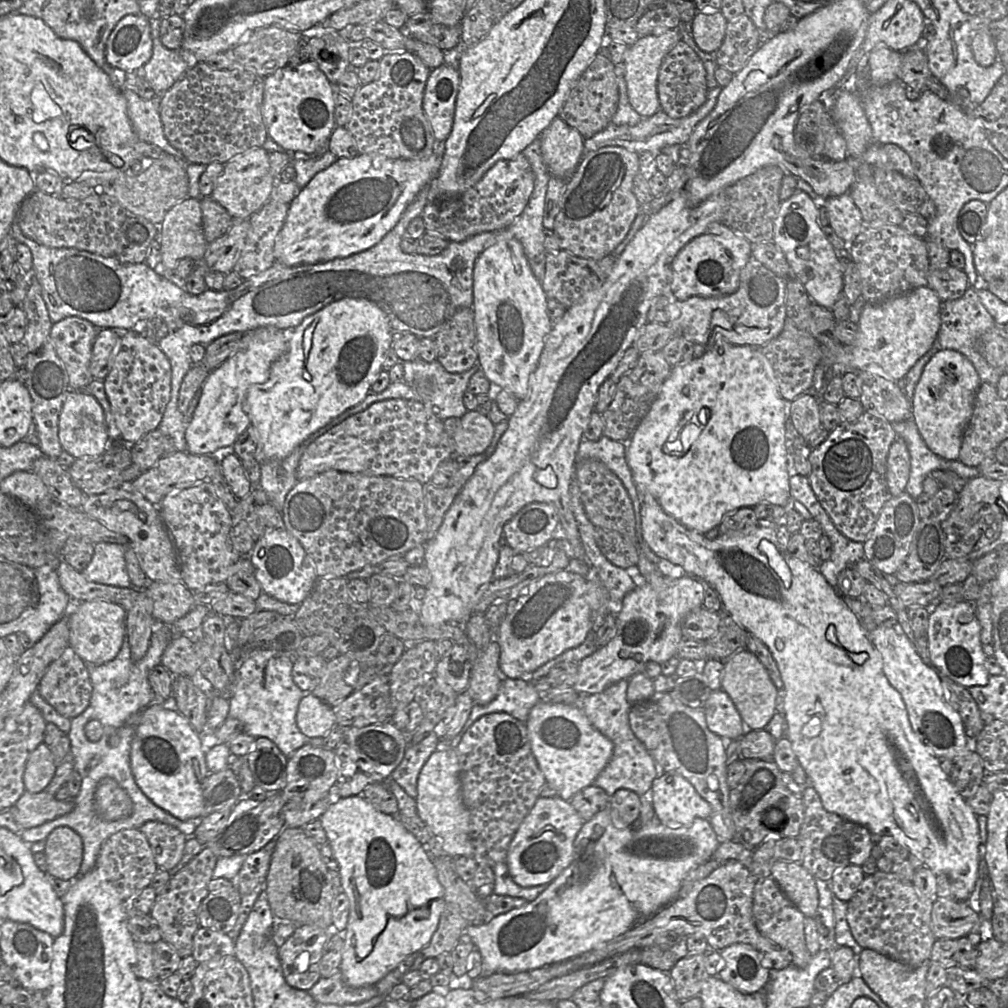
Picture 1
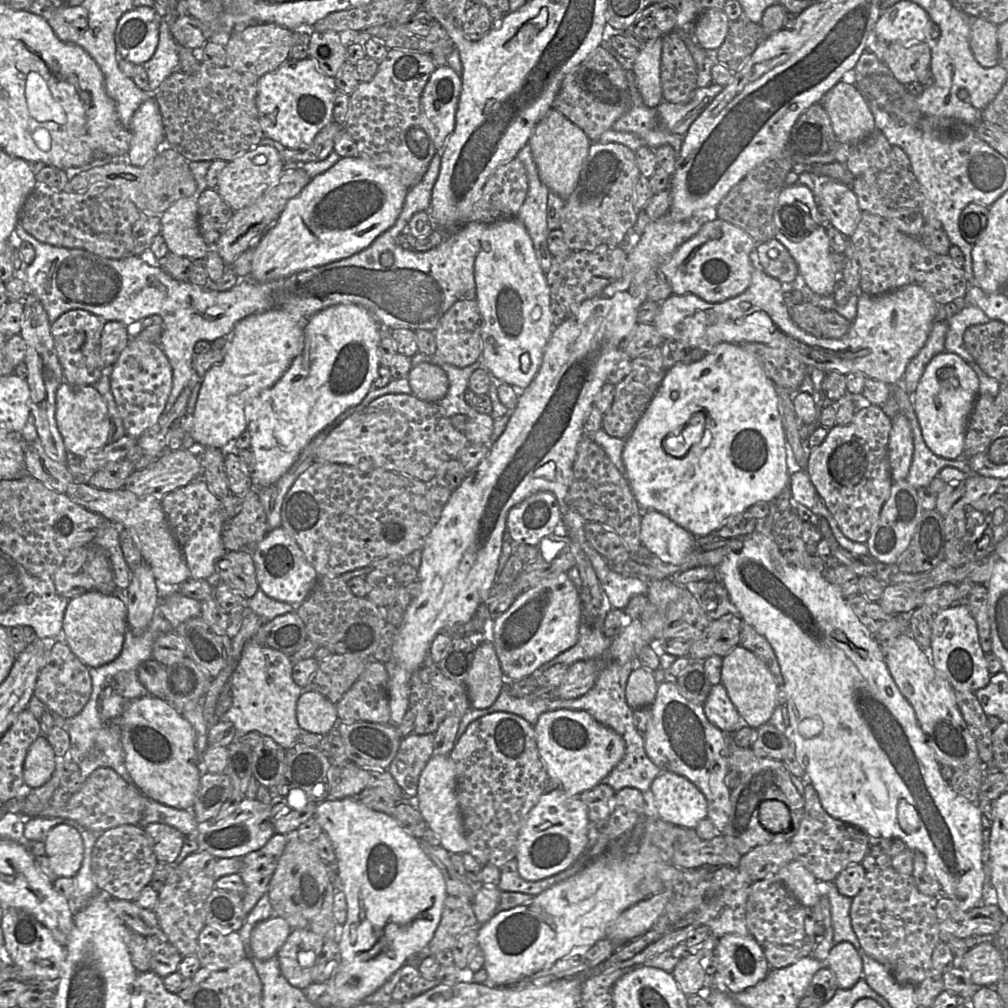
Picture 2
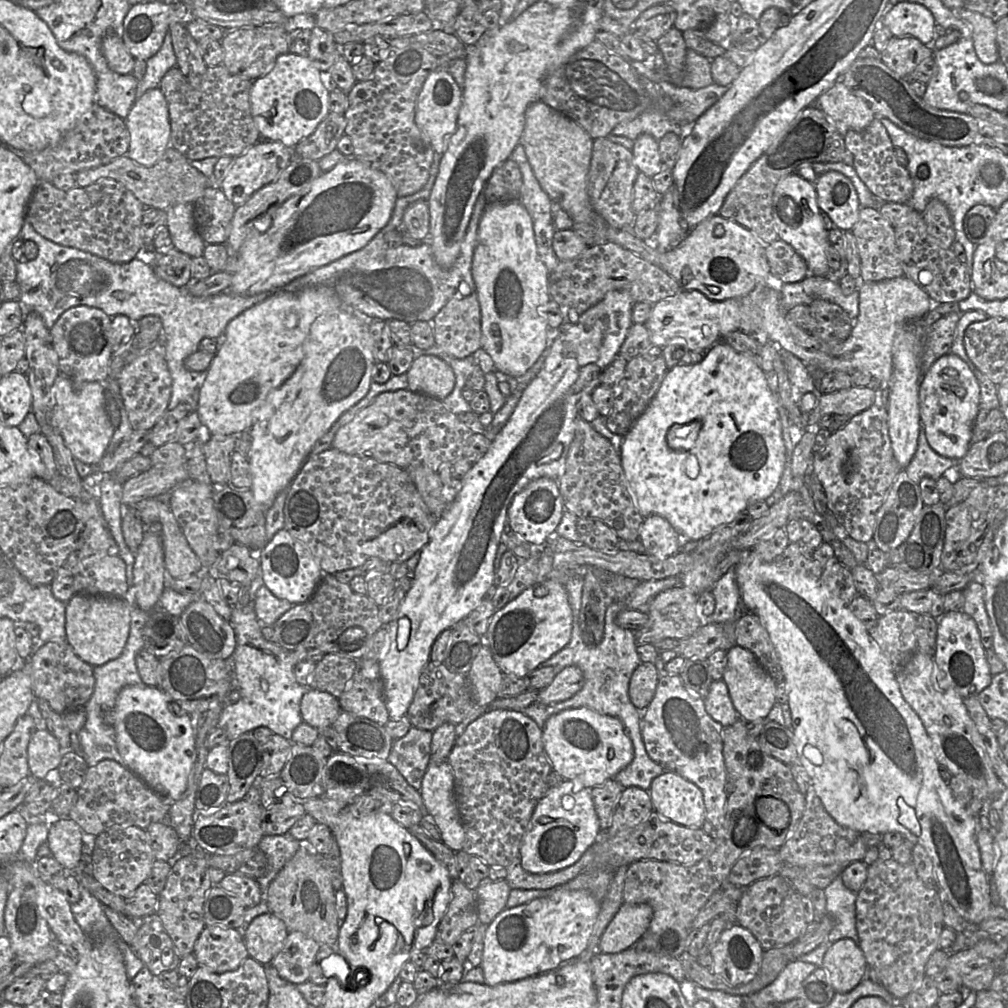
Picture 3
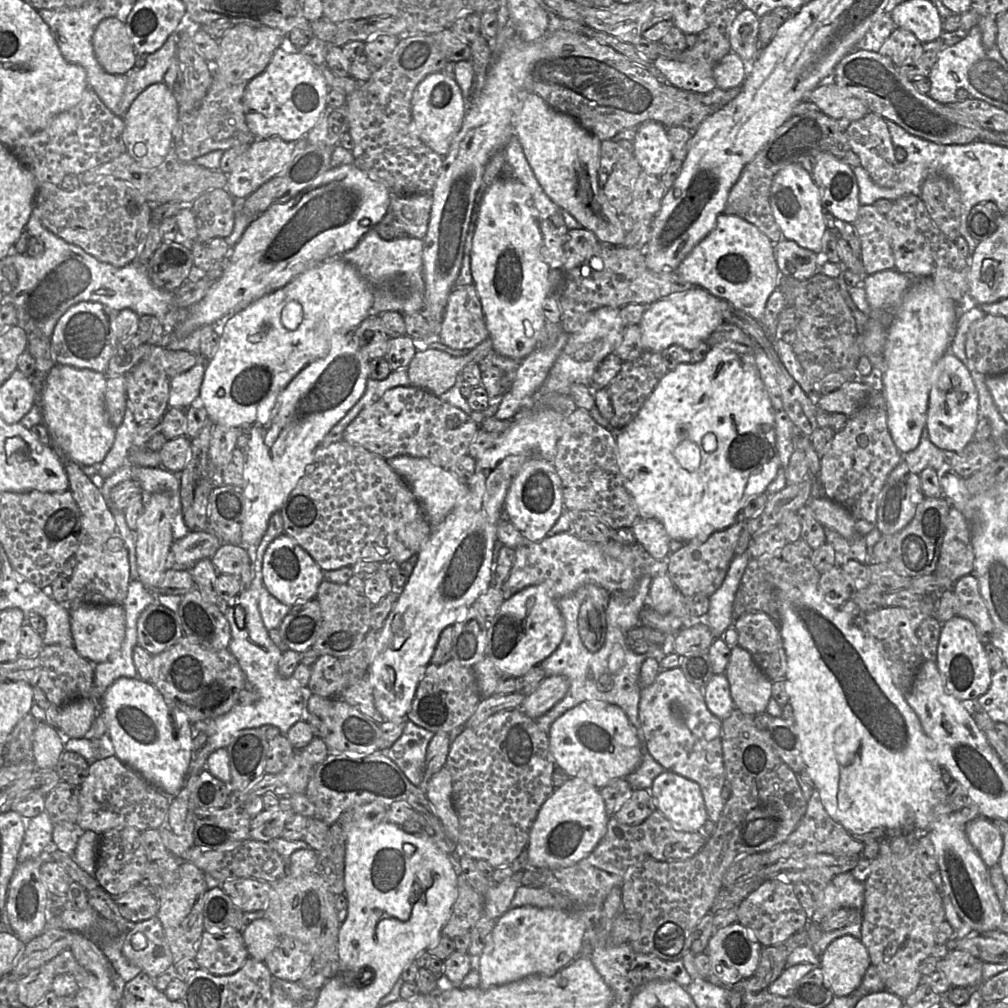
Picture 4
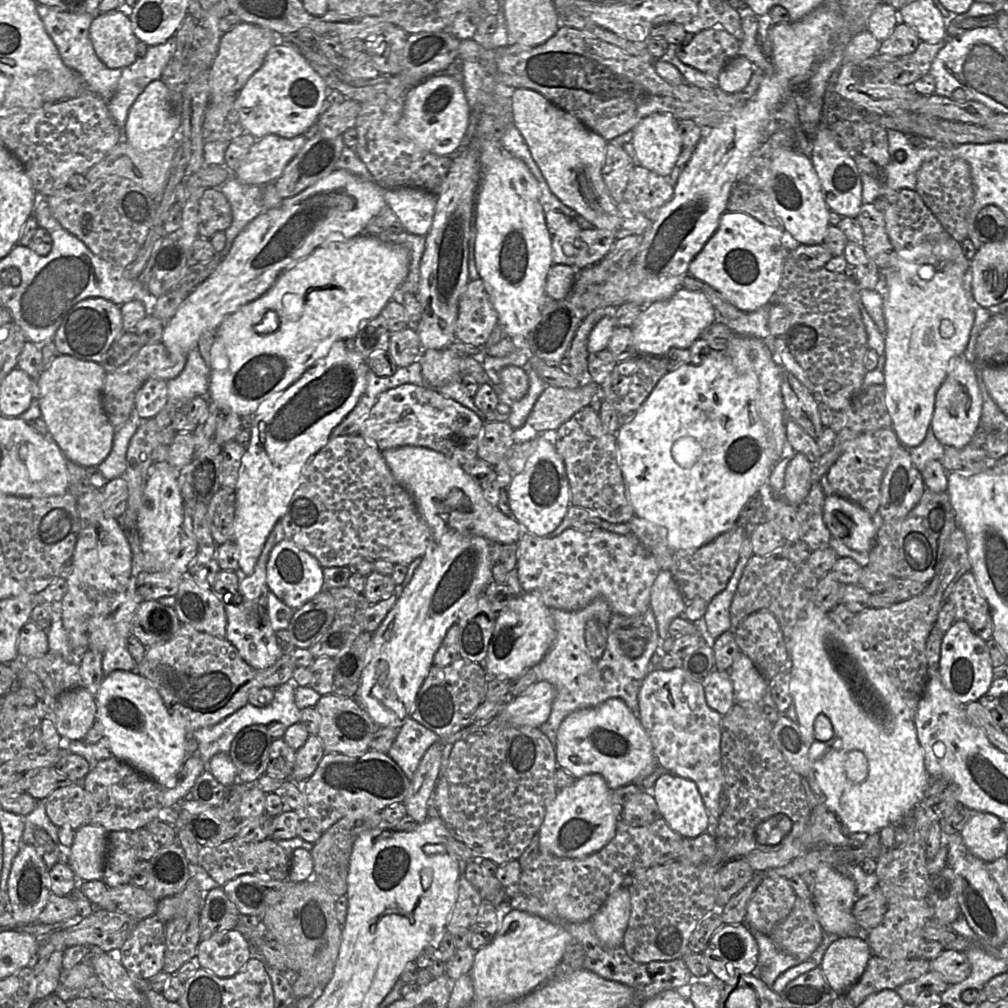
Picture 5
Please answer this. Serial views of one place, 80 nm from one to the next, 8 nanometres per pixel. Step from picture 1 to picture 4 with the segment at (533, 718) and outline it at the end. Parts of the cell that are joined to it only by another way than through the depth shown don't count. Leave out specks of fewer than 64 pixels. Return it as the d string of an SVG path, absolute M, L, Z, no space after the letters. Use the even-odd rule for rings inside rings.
M602 701L583 702L555 720L548 737L550 753L556 766L561 767L571 778L584 779L598 789L607 786L614 779L624 779L641 763L641 745L636 729L626 713L614 704Z

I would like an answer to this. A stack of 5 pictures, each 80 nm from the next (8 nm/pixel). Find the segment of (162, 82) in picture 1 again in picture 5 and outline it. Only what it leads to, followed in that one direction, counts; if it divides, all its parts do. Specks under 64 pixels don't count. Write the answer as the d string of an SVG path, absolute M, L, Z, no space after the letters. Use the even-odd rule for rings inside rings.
M173 35L170 38L168 38L166 42L162 44L148 46L146 55L144 57L137 57L137 59L131 65L122 68L122 74L119 78L115 94L113 95L111 100L108 101L107 107L116 125L123 131L123 139L124 139L124 127L130 107L133 105L137 97L143 92L143 90L150 82L160 79L164 68L174 58L175 50L176 50L176 36Z

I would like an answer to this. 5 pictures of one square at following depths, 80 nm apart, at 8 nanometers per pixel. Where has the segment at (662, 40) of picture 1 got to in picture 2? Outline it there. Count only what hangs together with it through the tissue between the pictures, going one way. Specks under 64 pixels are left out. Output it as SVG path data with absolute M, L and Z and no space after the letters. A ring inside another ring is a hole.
M662 37L646 40L645 45L632 62L635 83L644 104L656 108L663 99L660 67Z

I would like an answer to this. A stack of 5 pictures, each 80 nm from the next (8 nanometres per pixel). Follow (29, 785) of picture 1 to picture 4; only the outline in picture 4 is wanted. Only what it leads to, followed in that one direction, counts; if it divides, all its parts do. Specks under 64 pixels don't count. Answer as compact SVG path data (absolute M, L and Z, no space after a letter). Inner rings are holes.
M38 722L33 734L33 761L37 769L55 769L64 752L57 729L46 722Z

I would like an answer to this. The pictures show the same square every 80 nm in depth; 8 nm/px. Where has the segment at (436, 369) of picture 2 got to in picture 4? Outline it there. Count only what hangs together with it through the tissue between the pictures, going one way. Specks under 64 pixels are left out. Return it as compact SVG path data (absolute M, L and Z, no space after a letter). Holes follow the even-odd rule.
M490 337L464 357L455 357L438 349L419 348L407 367L410 386L439 397L455 386L466 365L482 362L491 351Z

